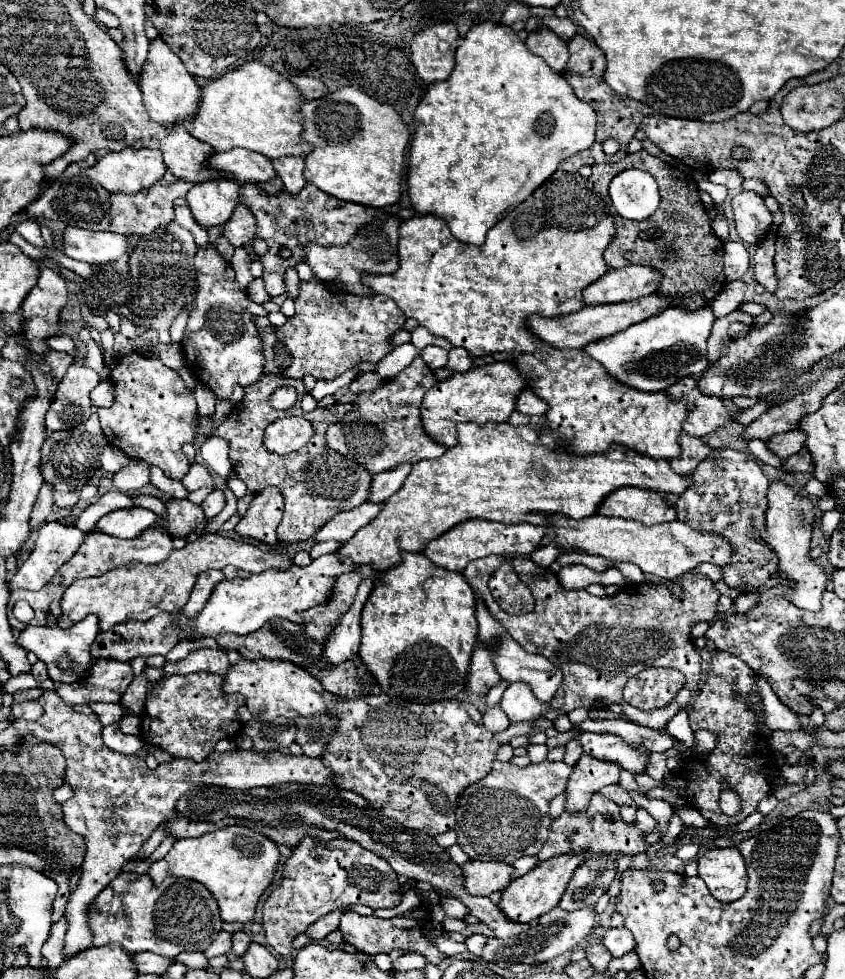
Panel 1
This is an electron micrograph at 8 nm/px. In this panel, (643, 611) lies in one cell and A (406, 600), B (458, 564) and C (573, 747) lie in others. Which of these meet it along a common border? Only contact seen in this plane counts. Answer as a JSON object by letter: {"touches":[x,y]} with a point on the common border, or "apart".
{"A":{"touches":[469,584]},"B":{"touches":[495,555]},"C":"apart"}

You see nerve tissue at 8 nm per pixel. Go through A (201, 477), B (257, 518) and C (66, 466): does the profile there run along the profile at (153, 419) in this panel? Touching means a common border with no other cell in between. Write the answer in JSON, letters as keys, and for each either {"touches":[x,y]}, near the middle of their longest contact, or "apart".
{"A":{"touches":[187,472]},"B":"apart","C":{"touches":[104,435]}}

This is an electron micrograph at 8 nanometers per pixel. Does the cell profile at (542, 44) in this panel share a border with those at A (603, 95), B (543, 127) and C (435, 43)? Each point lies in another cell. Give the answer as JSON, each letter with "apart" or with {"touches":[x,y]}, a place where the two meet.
{"A":{"touches":[568,57]},"B":{"touches":[542,58]},"C":"apart"}

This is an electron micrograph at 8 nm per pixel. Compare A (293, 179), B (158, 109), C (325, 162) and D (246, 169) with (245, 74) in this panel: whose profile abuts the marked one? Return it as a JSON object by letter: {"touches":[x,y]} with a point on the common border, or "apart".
{"A":{"touches":[288,156]},"B":{"touches":[195,110]},"C":{"touches":[301,130]},"D":{"touches":[247,149]}}

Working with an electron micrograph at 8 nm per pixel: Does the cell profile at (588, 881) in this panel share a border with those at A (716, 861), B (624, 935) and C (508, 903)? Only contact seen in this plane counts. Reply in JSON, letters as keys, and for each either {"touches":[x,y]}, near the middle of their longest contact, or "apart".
{"A":"apart","B":"apart","C":{"touches":[568,882]}}

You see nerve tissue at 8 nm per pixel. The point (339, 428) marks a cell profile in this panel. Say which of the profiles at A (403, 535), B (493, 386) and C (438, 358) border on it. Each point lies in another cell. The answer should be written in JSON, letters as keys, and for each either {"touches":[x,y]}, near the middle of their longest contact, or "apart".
{"A":{"touches":[430,458]},"B":{"touches":[421,420]},"C":{"touches":[426,362]}}

